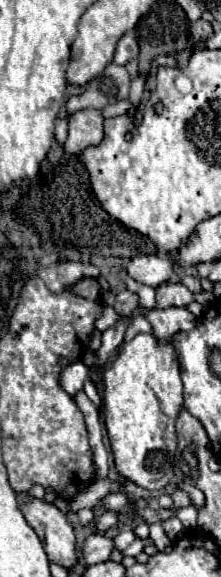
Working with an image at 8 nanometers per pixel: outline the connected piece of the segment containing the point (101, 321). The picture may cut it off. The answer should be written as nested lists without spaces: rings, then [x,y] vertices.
[[[105,307],[103,315],[97,319],[97,325],[95,325],[95,327],[97,327],[99,331],[105,331],[105,329],[109,329],[111,325],[115,325],[119,319],[121,319],[121,315],[115,313],[113,307]]]

